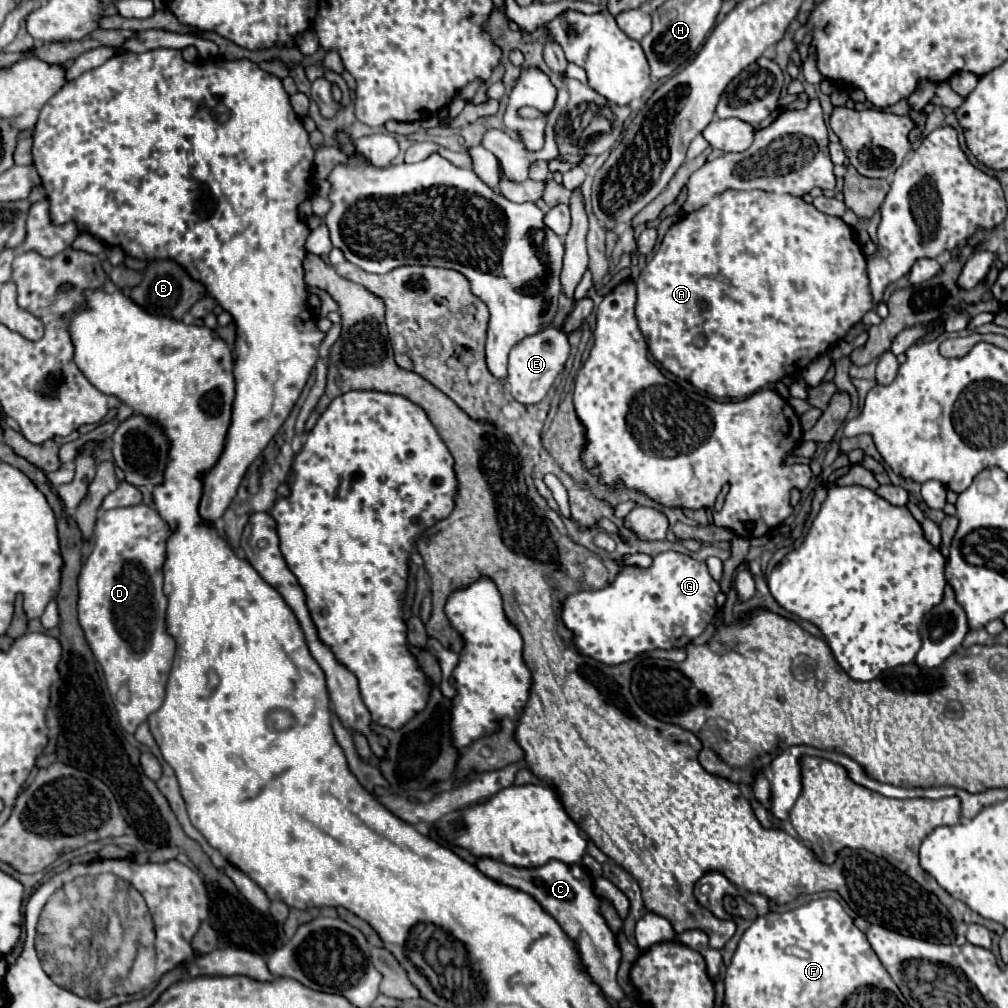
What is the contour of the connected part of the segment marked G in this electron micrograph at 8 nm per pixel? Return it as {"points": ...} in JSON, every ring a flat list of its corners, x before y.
{"points":[[667,551,659,553,649,569,625,567,607,587,581,591,575,593,573,597,567,597,561,617,563,623,573,631,573,643,577,645,581,655,587,655,607,665,619,665,645,651,685,647,691,639,701,635,703,629,715,617,717,593,719,593,719,583,709,575,705,561,697,561,683,553]]}

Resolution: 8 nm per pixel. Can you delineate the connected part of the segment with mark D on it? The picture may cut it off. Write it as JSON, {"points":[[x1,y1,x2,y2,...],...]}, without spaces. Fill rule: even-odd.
{"points":[[135,505,135,507,123,507,123,509,111,509,111,511,105,511,99,515,97,523,95,523,95,545,93,545,93,553,89,555,89,559,85,561,83,565,83,571,81,571,81,577,79,577,79,623,85,631,85,639,95,655,95,659,101,663,103,667,103,675,105,675,105,681,107,681,107,689,113,697,113,703,115,703,115,709,117,709,117,715,119,715,119,723,121,727,127,731,127,733,135,733,135,729,139,727,139,723,147,721,149,713,157,711,161,707,161,701,165,699,165,677,169,675,169,661,173,661,173,653,175,653,175,641,173,637,165,631,165,609,167,609,167,601,165,601,165,593,163,593,163,563,165,563,165,543,171,535,171,529,169,525,161,519,161,515,157,513,157,509,149,507,149,505],[127,683,129,685,129,701,127,703,121,703,117,701,117,691,119,687]]}

